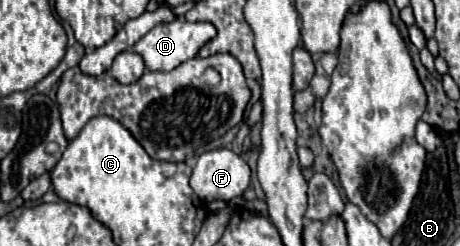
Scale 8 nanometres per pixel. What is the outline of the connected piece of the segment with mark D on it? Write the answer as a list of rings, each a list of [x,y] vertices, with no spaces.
[[[178,18],[170,24],[154,26],[146,36],[142,36],[134,44],[134,52],[138,52],[144,58],[148,70],[174,70],[182,62],[196,58],[198,50],[214,36],[216,36],[216,28],[210,22],[188,22],[184,18]]]

